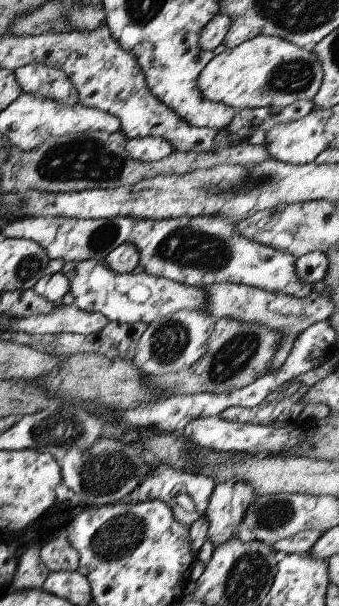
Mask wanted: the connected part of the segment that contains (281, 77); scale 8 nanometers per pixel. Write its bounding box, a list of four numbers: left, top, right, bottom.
[197,35,323,109]

